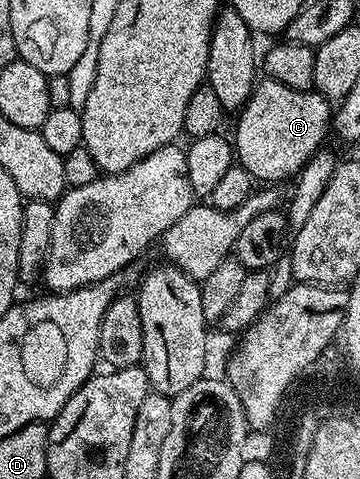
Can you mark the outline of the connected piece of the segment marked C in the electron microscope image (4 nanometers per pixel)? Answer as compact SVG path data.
M265 76L253 87L253 95L245 101L236 115L237 127L231 133L231 141L236 161L244 170L261 184L277 184L296 179L301 170L309 163L311 156L326 145L325 137L331 134L331 102L316 90L296 90L279 84L274 78Z

